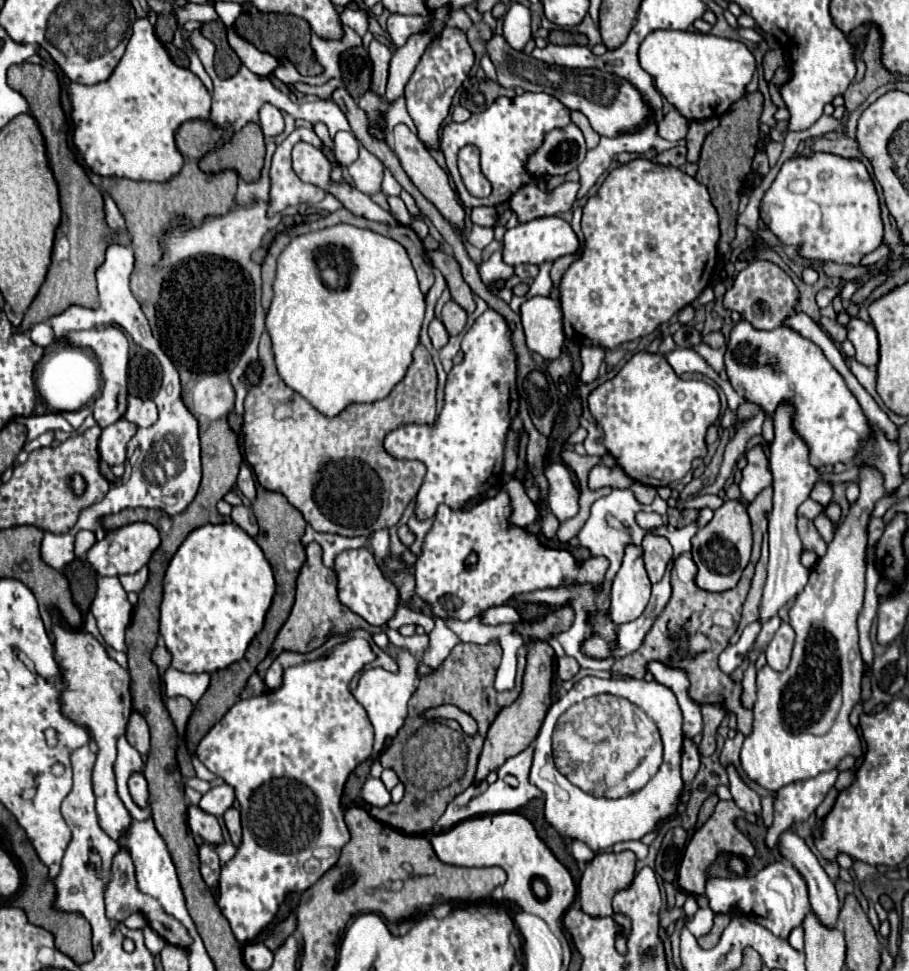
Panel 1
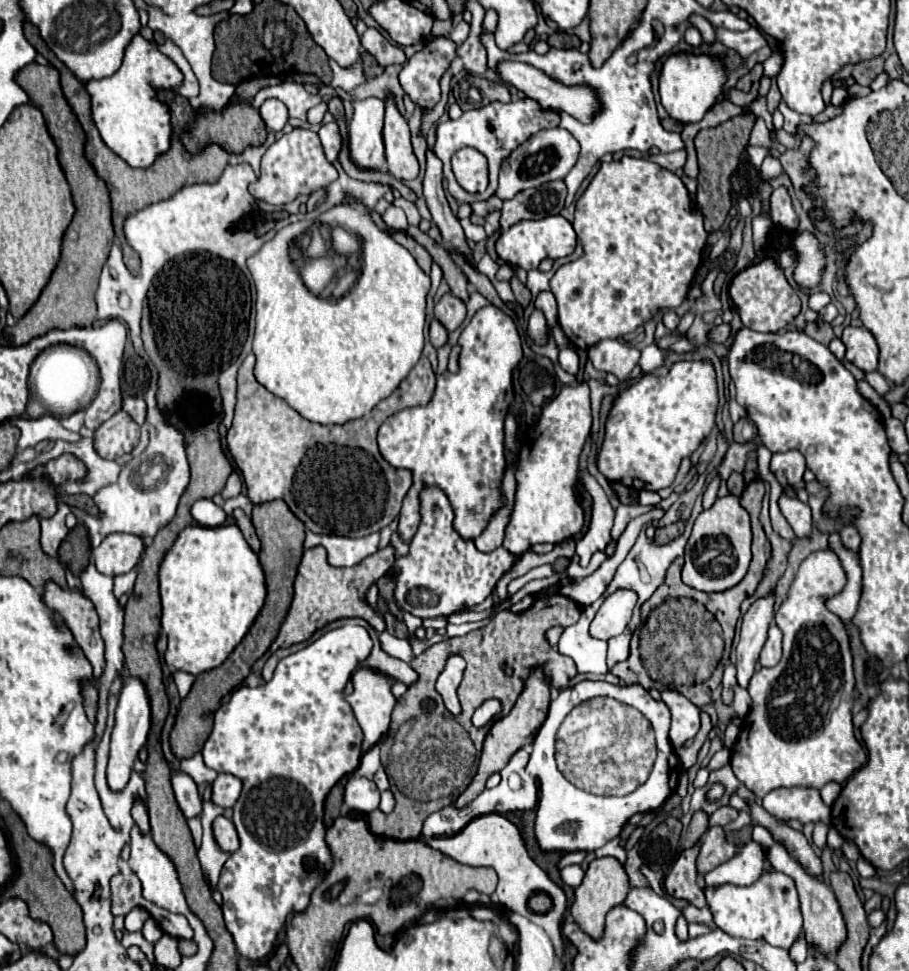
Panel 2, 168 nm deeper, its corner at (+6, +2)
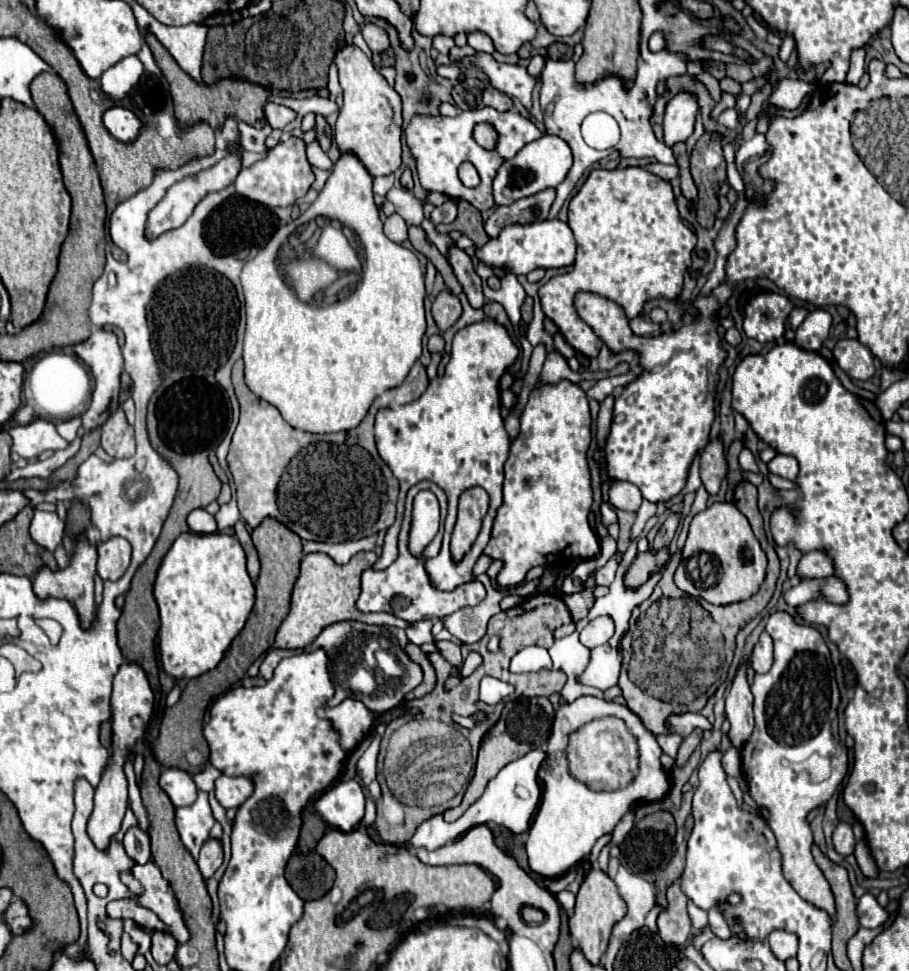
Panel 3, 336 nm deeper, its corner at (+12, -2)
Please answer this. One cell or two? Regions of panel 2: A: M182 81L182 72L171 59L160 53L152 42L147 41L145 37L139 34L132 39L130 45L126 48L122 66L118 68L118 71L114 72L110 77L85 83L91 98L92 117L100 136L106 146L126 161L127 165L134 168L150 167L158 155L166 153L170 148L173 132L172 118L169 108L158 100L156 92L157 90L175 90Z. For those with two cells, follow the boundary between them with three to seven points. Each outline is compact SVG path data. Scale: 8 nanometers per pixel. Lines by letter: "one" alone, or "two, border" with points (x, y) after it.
A: one

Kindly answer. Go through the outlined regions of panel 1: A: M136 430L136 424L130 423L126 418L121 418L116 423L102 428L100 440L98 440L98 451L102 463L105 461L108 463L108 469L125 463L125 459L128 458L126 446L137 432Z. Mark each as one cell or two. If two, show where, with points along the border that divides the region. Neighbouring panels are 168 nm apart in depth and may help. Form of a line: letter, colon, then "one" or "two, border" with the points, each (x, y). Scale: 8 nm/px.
A: one

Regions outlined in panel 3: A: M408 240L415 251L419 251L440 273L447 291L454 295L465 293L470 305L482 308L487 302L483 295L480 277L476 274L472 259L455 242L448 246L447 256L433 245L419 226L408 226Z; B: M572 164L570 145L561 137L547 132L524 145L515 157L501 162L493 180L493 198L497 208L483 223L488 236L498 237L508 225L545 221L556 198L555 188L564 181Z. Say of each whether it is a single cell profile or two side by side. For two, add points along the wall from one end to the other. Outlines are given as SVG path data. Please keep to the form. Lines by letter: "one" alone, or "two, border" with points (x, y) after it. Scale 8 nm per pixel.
A: two, border (446, 256), (445, 258), (453, 275), (463, 292)
B: two, border (554, 188), (543, 188), (509, 204), (496, 206)

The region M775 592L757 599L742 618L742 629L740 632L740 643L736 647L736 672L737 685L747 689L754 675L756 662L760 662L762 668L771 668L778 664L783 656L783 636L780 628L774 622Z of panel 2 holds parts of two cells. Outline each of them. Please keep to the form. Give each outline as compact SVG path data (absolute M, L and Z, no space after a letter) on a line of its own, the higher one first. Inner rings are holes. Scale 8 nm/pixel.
M775 592L757 599L742 618L740 643L736 647L737 685L747 689L754 675L756 662L767 641L767 633L774 621Z
M771 622L767 633L767 641L762 648L759 662L762 668L771 668L778 664L783 656L783 636L775 622Z

